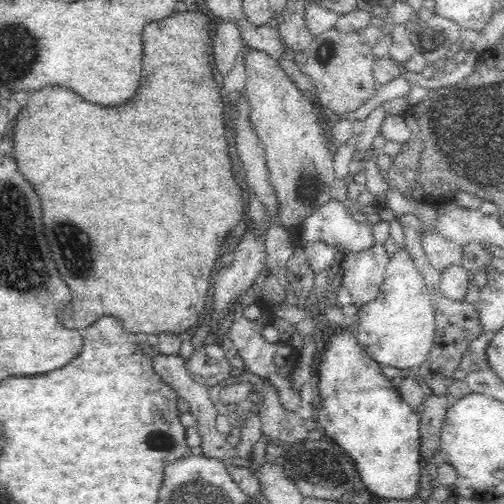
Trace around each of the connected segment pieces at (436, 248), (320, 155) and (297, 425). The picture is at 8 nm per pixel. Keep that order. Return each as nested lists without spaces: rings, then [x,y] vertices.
[[[421,232],[425,240],[425,252],[428,261],[433,268],[441,273],[449,269],[462,269],[464,266],[464,252],[460,246],[454,246],[448,243],[448,238],[442,238],[437,234],[425,236]]]
[[[252,49],[246,56],[244,85],[252,105],[250,119],[266,147],[270,177],[282,205],[284,221],[296,228],[303,218],[333,200],[331,192],[336,180],[333,153],[323,143],[312,103],[265,52]]]
[[[260,376],[263,385],[263,399],[256,408],[262,421],[263,437],[282,441],[306,439],[308,430],[296,412],[286,410],[282,404],[279,387],[266,376]]]

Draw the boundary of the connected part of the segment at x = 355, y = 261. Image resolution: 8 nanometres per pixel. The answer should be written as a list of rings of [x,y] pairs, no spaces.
[[[382,245],[374,246],[362,253],[348,252],[340,264],[342,286],[359,309],[372,305],[380,294],[384,282],[384,272],[389,262]]]

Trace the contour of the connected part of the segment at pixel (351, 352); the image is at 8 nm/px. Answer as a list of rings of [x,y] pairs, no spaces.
[[[327,331],[326,344],[322,347],[322,360],[318,366],[320,377],[321,416],[324,424],[325,436],[330,438],[340,450],[343,450],[353,462],[354,470],[358,473],[361,486],[377,499],[402,500],[410,502],[420,492],[421,448],[419,411],[413,410],[403,402],[399,392],[384,377],[380,365],[361,353],[355,341],[355,331],[335,333]]]

